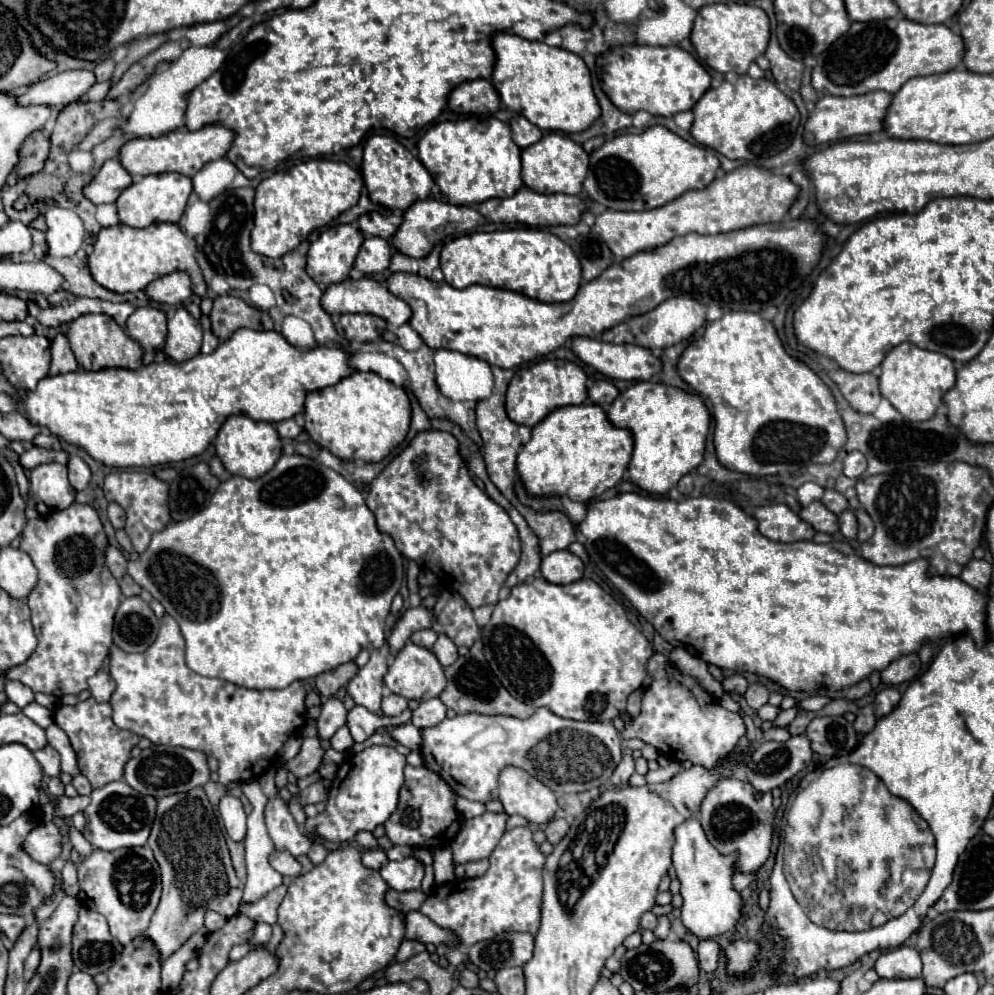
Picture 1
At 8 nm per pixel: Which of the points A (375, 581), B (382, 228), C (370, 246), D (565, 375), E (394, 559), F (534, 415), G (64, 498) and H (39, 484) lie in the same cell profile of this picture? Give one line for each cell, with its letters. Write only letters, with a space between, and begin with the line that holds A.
A E
B
C
D F
G H

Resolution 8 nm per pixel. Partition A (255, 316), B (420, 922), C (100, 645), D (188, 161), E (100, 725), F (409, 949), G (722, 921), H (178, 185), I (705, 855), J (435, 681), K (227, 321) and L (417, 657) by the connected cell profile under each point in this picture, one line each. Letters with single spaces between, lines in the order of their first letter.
A K
B
C
D
E
F
G I
H
J L

